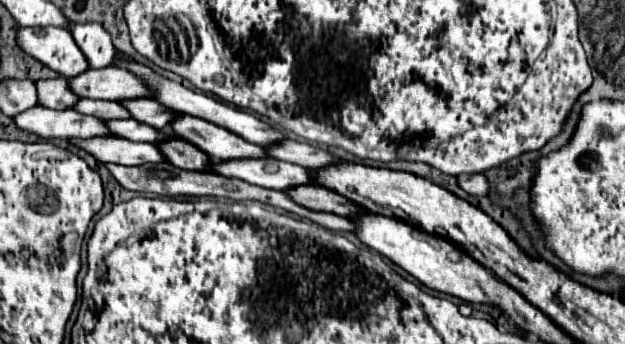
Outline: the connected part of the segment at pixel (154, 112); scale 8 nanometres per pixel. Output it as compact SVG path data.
M136 99L136 101L124 101L126 109L132 113L132 119L148 123L156 129L166 129L166 125L170 125L176 117L176 113L172 109L168 109L166 105L154 101L154 99Z

